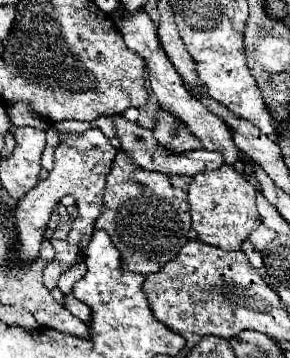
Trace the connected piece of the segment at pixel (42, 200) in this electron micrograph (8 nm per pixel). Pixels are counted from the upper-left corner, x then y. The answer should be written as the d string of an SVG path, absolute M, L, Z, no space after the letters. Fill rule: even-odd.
M99 128L85 130L81 134L63 134L59 146L55 148L55 168L49 172L47 180L41 180L25 198L17 204L17 260L35 260L39 254L43 232L51 218L53 208L65 194L73 194L77 202L77 218L73 220L73 228L81 228L81 232L93 232L95 220L103 208L103 188L107 174L111 170L113 158L117 150L111 146L109 138Z

